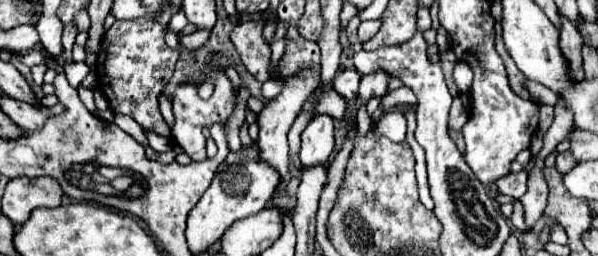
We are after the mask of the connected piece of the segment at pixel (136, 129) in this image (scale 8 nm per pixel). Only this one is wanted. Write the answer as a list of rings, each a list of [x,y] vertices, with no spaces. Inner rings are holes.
[[[115,112],[115,124],[117,124],[121,130],[125,130],[127,134],[131,134],[139,144],[147,146],[147,138],[145,138],[145,134],[143,134],[143,128],[141,128],[131,116],[123,116],[123,114]]]

